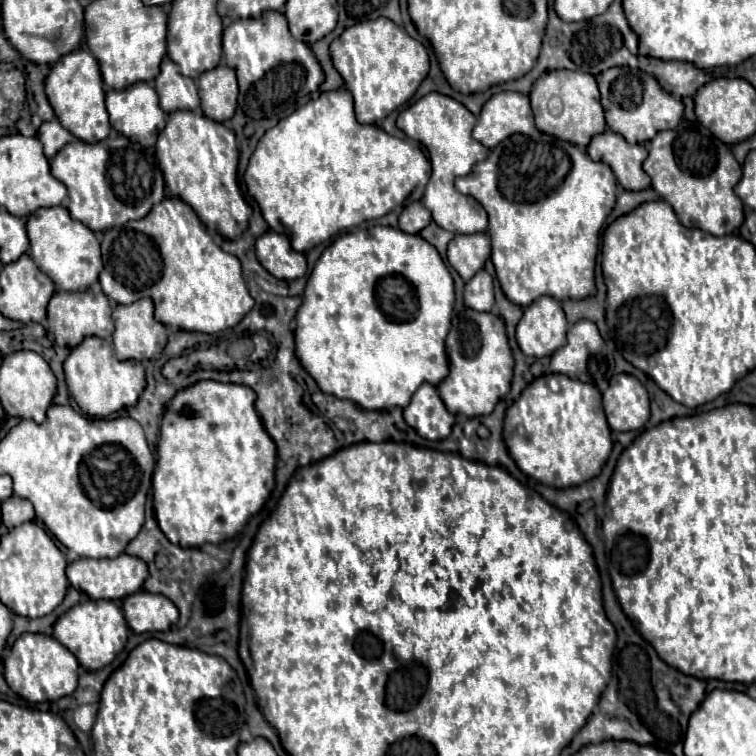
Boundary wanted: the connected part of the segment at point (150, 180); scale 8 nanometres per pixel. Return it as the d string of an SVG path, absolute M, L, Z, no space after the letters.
M121 134L95 144L83 140L69 142L55 158L51 158L51 172L69 190L67 210L71 216L93 232L139 220L153 204L165 198L165 180L153 156L147 154L147 148Z

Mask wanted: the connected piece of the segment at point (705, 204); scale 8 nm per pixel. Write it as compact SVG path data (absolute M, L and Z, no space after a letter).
M679 122L675 130L661 130L649 144L643 170L651 176L655 192L673 206L683 226L693 226L715 236L733 234L743 222L743 202L735 194L741 166L731 150L705 126Z

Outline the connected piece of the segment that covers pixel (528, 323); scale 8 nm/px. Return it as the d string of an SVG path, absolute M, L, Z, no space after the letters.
M541 296L523 310L523 318L517 324L517 344L525 356L551 356L559 346L563 346L567 334L567 318L563 314L561 302L553 296Z

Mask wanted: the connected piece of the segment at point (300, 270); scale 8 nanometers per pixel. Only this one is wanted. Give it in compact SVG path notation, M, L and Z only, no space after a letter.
M265 232L257 238L257 258L261 266L281 280L301 278L307 270L307 260L303 254L291 250L291 242L285 234Z

